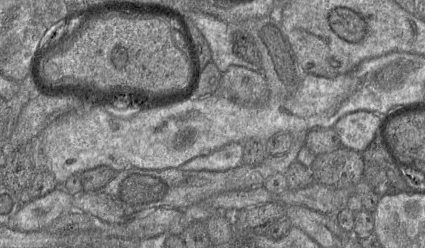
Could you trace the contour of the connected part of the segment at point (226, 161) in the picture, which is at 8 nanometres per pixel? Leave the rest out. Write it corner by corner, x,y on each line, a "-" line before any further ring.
233,142
182,164
184,171
223,172
243,164
243,143

